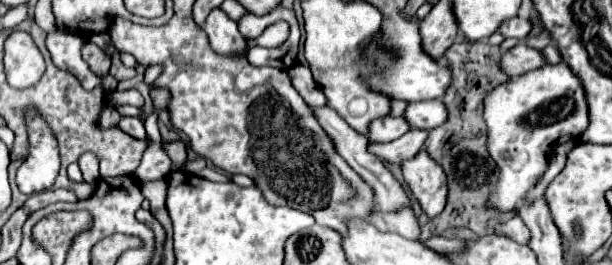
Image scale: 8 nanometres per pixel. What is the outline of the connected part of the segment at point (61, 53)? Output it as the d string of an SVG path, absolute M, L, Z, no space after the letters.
M51 32L47 36L47 50L53 58L53 64L57 68L65 68L67 72L71 72L85 90L93 90L95 86L103 86L105 90L115 90L118 85L116 78L107 74L107 76L95 76L87 62L81 58L81 46L85 44L85 38L79 34L71 34L71 32Z

